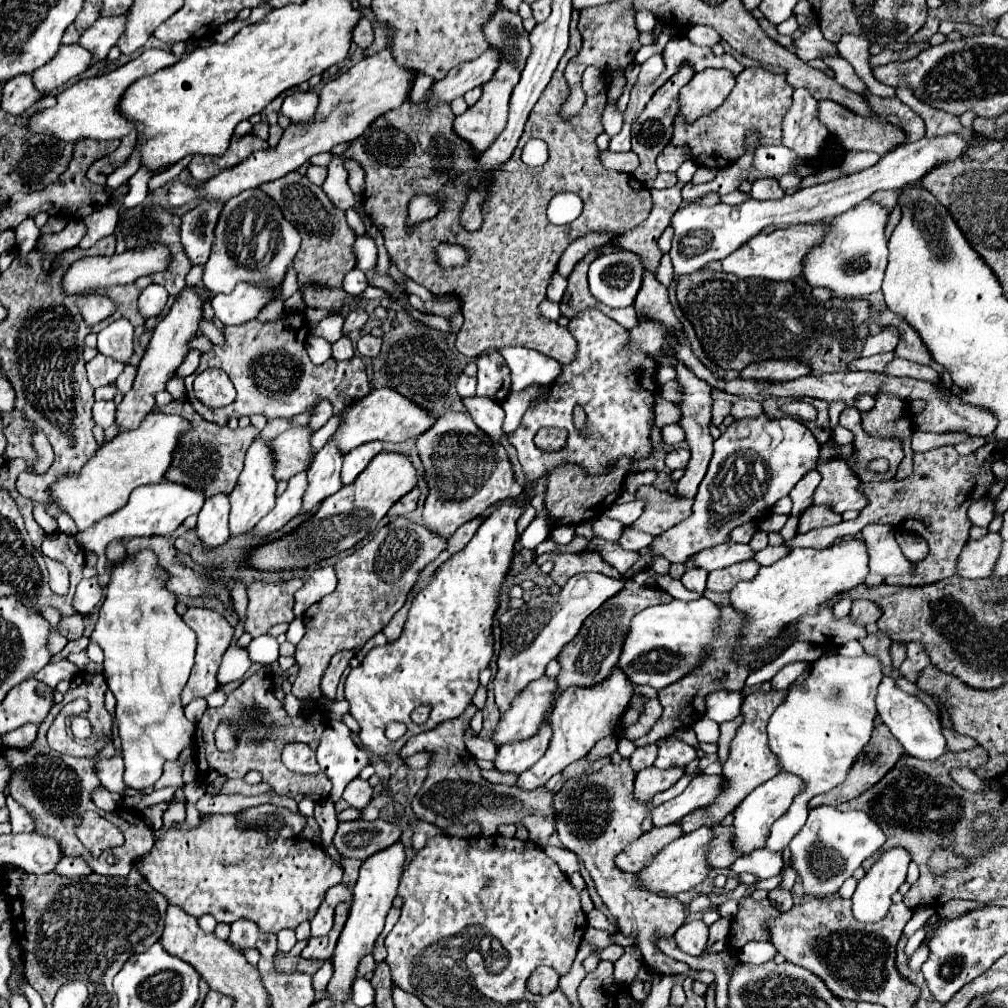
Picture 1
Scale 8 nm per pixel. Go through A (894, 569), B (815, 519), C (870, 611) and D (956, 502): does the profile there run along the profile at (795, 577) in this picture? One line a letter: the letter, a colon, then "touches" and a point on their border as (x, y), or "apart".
A: touches (868, 553)
B: apart
C: touches (855, 623)
D: touches (812, 547)

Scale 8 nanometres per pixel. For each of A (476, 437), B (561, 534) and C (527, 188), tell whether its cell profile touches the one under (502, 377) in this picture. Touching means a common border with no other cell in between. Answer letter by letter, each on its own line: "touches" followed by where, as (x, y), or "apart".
A: apart
B: apart
C: touches (489, 351)

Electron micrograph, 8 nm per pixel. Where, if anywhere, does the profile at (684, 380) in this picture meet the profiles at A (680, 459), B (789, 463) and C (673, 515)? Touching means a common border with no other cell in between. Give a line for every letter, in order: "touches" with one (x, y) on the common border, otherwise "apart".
A: touches (689, 458)
B: touches (707, 468)
C: touches (684, 496)

